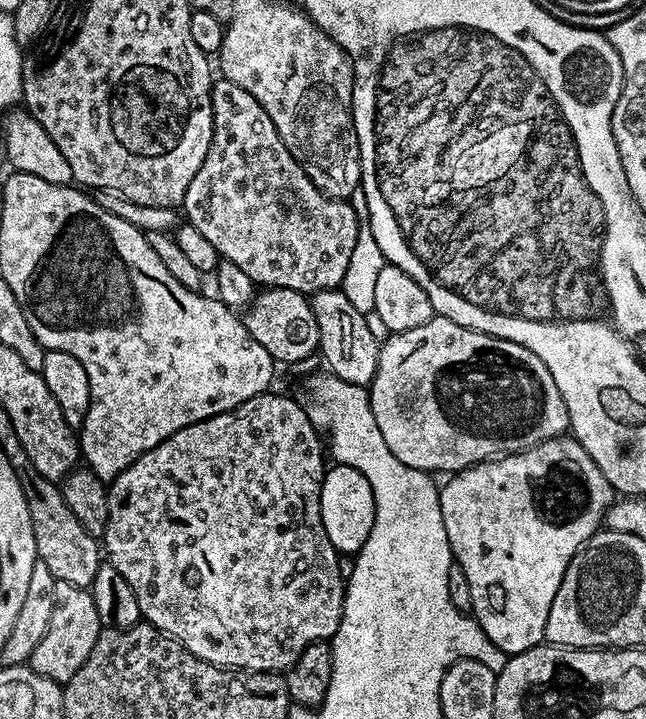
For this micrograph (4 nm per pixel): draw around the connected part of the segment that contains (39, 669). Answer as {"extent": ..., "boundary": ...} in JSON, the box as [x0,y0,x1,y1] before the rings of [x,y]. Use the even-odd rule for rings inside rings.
{"extent":[30,581,102,685],"boundary":[[[56,581],[54,586],[54,614],[50,614],[50,627],[38,642],[30,661],[30,667],[42,678],[50,678],[58,685],[66,685],[74,674],[78,674],[82,662],[90,658],[90,650],[94,650],[94,642],[98,642],[98,634],[102,625],[98,618],[98,609],[94,607],[91,591],[78,586],[70,586],[70,582]]]}

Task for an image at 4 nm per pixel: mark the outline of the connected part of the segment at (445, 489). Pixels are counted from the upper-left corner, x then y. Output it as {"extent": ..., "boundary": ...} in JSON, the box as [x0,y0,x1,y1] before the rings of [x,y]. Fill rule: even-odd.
{"extent":[440,435,614,654],"boundary":[[[571,435],[556,436],[552,440],[542,442],[524,452],[515,452],[513,456],[501,456],[495,460],[484,460],[462,471],[449,475],[440,488],[440,505],[442,506],[442,522],[446,522],[446,538],[450,538],[452,559],[466,574],[466,582],[470,582],[471,615],[482,626],[486,638],[494,642],[507,654],[525,652],[534,646],[545,643],[544,631],[546,618],[550,618],[550,602],[554,602],[554,594],[558,594],[558,586],[570,566],[570,562],[587,544],[595,532],[601,531],[606,520],[609,506],[614,503],[614,489],[606,482],[606,474],[598,470],[594,458],[586,454],[586,450]]]}

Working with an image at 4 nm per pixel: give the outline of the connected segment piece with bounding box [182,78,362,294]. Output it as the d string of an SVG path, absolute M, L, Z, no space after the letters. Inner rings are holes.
M223 78L213 79L212 82L212 141L210 142L210 150L206 150L206 162L202 162L202 166L198 166L198 174L194 174L190 186L186 186L182 211L188 215L185 216L187 223L198 226L198 231L212 243L214 250L218 250L221 258L234 262L234 266L238 266L238 270L242 270L242 274L250 277L253 284L264 288L298 290L305 294L330 290L331 288L339 289L343 285L340 283L348 276L348 267L352 264L352 255L355 254L356 243L360 240L360 224L362 228L361 217L356 215L356 211L352 209L348 200L330 198L325 192L318 190L314 186L314 182L310 182L306 170L302 170L302 166L293 158L290 150L286 150L286 142L282 142L274 122L270 122L270 114L266 114L266 110L262 110L258 98L254 98L254 94L246 94L246 90L242 90L242 86L238 86L238 82L230 82Z

